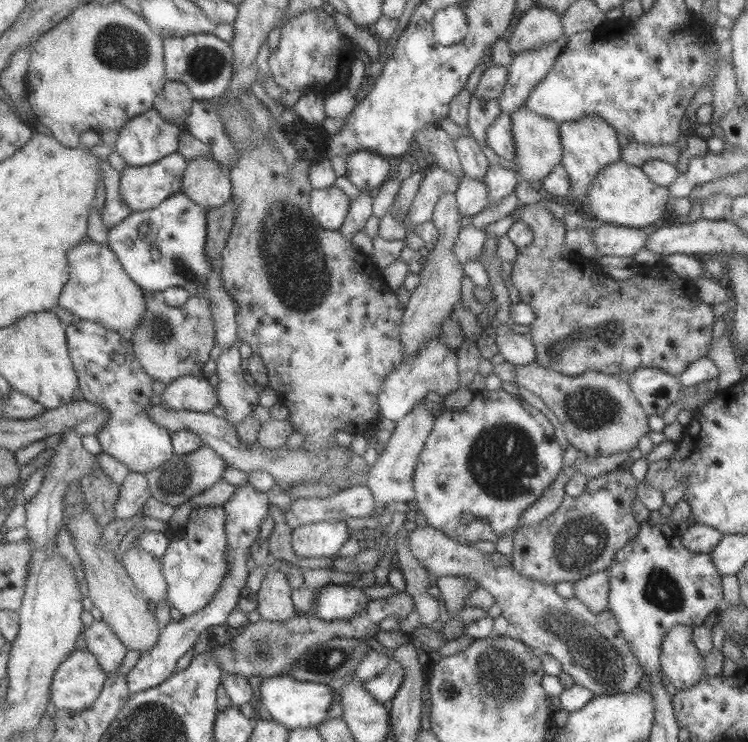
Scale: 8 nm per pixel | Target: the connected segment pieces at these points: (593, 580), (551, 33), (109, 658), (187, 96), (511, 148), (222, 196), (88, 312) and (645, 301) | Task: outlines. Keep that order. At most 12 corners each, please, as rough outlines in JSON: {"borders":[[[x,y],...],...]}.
{"borders":[[[609,569],[575,582],[575,597],[595,613],[608,608]],[[536,5],[518,20],[508,45],[520,53],[562,37],[557,12]],[[94,620],[82,632],[107,674],[119,670],[129,648],[109,624]],[[167,81],[153,108],[182,125],[195,98],[186,84]],[[503,112],[487,132],[487,146],[515,162],[511,115]],[[190,159],[182,193],[208,211],[233,200],[229,169]],[[108,245],[69,250],[59,307],[134,332],[145,291]],[[545,198],[511,281],[538,364],[578,376],[707,356],[716,316],[659,265],[615,280]]]}

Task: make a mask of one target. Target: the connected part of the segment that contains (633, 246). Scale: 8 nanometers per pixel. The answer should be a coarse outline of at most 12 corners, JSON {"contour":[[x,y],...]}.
{"contour":[[602,222],[593,243],[604,256],[633,256],[651,228]]}

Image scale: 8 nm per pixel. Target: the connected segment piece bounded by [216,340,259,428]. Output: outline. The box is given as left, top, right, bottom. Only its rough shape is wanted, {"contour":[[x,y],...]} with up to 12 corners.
{"contour":[[241,341],[217,361],[216,394],[224,420],[236,428],[258,406],[244,380]]}

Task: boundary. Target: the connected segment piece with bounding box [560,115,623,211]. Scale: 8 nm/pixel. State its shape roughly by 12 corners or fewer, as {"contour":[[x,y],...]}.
{"contour":[[598,115],[562,122],[569,200],[584,211],[594,178],[621,160],[614,128]]}

